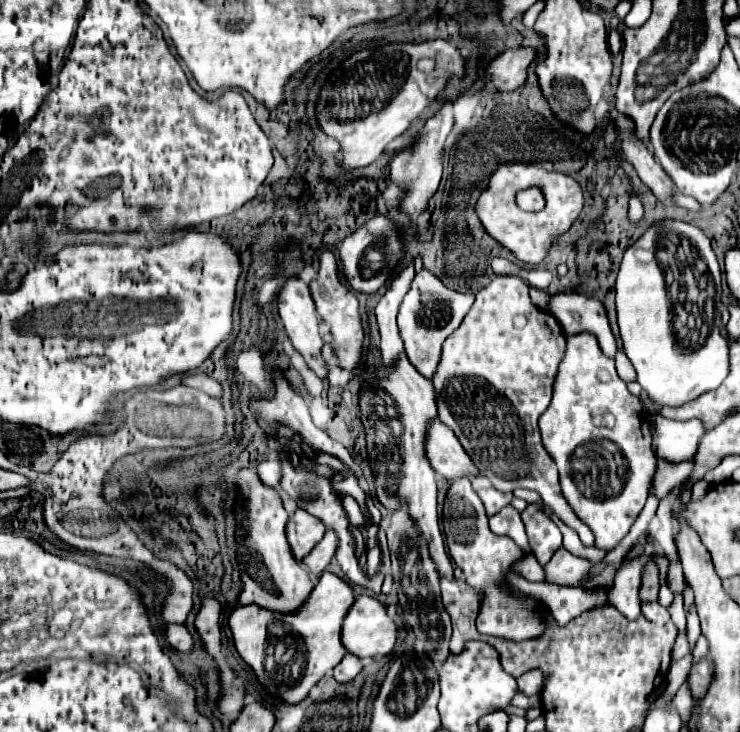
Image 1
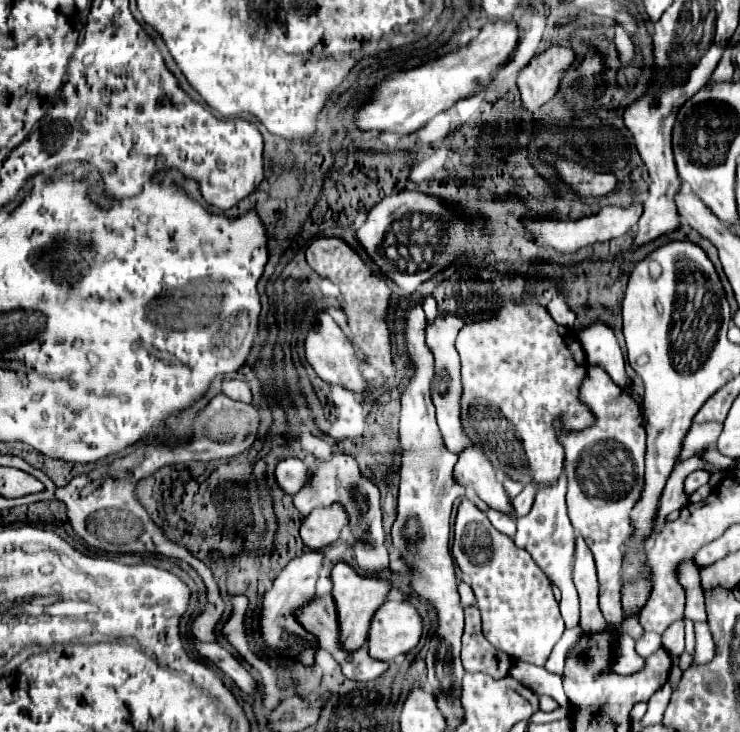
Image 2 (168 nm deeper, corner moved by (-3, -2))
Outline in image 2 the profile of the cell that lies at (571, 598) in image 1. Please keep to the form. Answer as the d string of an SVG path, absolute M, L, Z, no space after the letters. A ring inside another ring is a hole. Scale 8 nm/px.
M700 451L700 453L696 453L694 457L688 457L686 461L680 461L680 463L674 467L674 471L672 471L672 475L670 475L670 479L668 479L668 483L666 483L666 487L664 487L662 499L660 499L656 531L662 529L664 517L666 517L668 513L676 511L676 509L682 509L682 507L688 503L688 495L686 495L686 491L684 491L684 479L686 479L690 473L702 469L702 471L708 471L708 473L716 475L716 473L722 471L722 467L708 463L708 461L704 459L704 453L706 453L706 451Z

